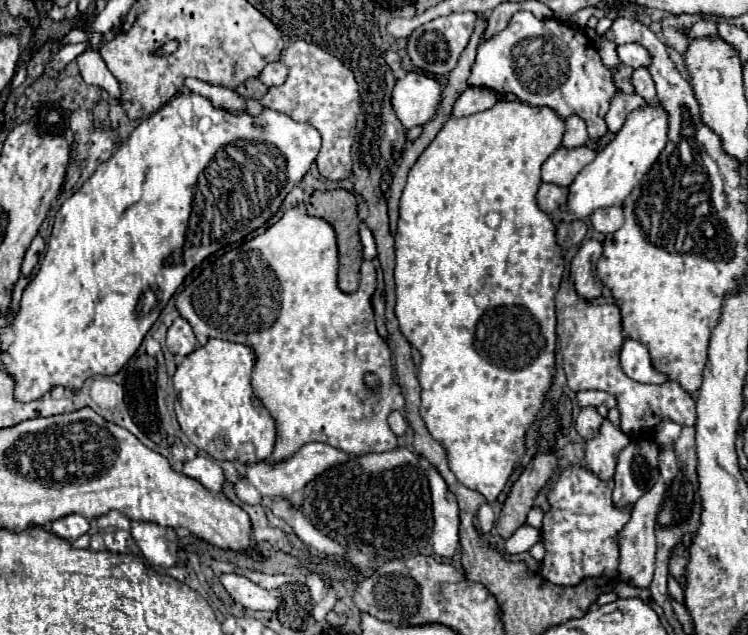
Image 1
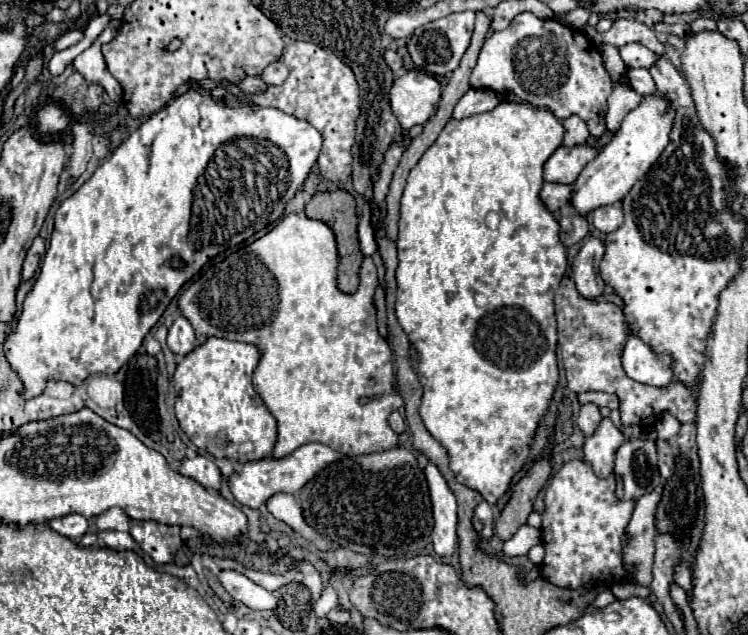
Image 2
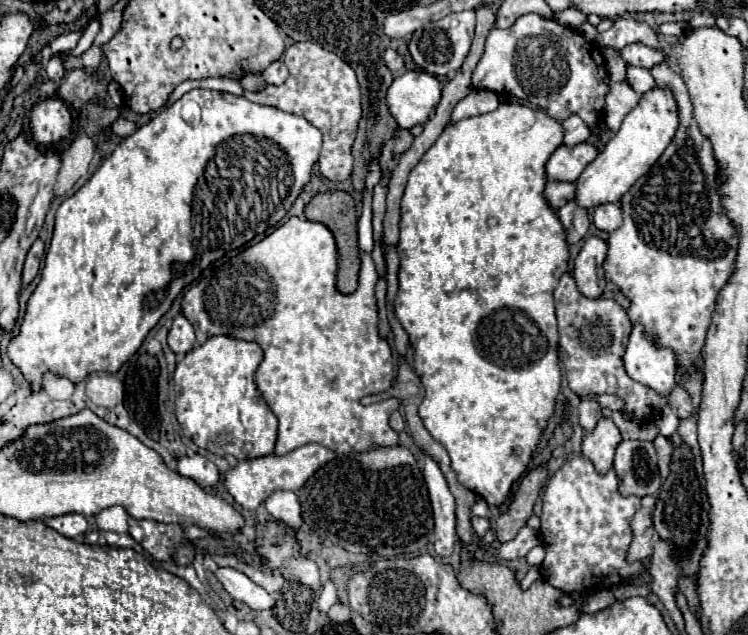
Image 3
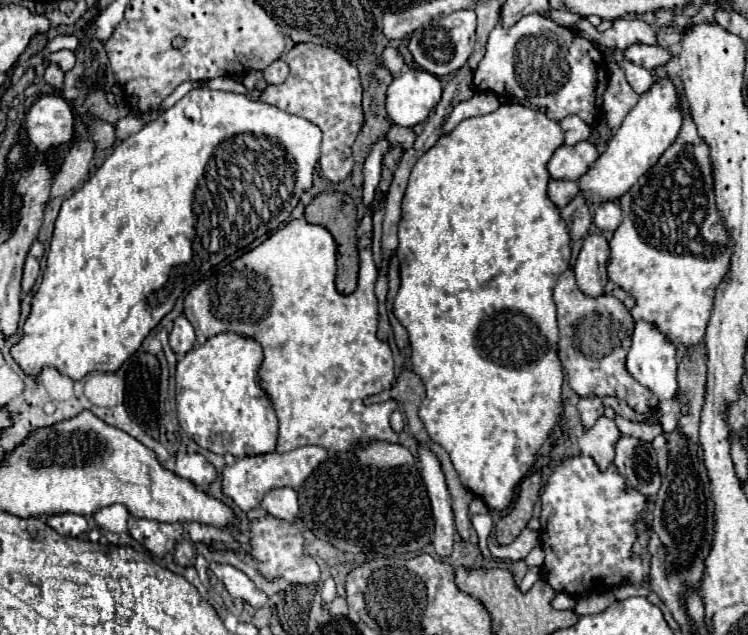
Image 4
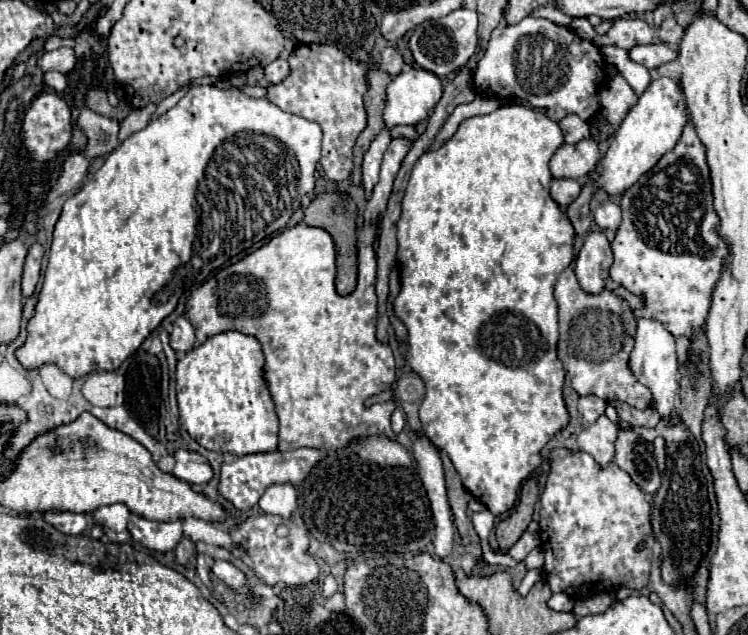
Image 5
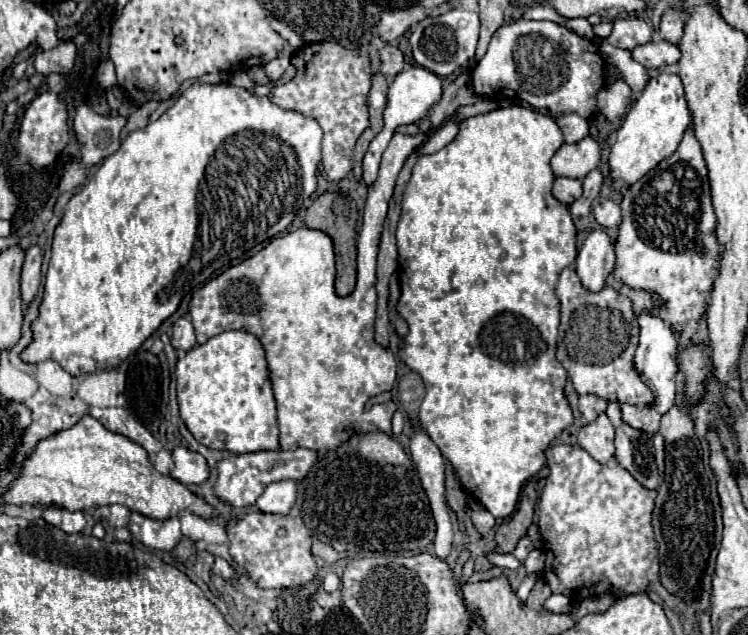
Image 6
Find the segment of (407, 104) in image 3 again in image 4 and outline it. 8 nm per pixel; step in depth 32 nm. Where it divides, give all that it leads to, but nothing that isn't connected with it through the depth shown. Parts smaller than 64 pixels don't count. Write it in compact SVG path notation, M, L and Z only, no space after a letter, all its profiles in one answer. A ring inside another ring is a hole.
M408 70L392 80L386 92L388 118L394 124L412 128L424 122L440 102L442 84L424 70Z

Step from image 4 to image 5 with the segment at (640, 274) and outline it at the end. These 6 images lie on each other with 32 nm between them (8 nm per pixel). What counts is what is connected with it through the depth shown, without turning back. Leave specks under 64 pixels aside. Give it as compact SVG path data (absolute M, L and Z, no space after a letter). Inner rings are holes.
M686 124L676 146L666 152L658 164L644 174L628 192L622 194L622 224L610 242L614 262L610 266L610 278L622 284L628 292L642 298L642 306L634 310L634 318L654 318L674 336L686 336L694 340L706 326L712 290L724 272L724 262L728 258L730 246L720 236L720 218L712 204L712 182L710 168L706 162L706 148L696 136L694 124Z

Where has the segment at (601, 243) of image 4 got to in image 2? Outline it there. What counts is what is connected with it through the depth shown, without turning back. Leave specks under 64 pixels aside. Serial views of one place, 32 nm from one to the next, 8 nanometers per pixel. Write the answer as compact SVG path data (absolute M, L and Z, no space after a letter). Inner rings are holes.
M588 238L572 262L572 278L580 296L594 300L602 294L604 282L598 276L596 262L604 256L604 244L598 238Z

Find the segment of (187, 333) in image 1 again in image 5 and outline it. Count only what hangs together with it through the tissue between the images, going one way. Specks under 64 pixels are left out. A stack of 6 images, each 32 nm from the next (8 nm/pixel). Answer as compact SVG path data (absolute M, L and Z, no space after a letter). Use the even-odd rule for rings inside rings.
M180 316L180 318L176 318L176 322L174 322L174 330L172 330L172 334L170 334L170 346L172 346L172 350L174 352L188 352L188 350L192 350L194 348L194 342L196 342L196 338L194 338L194 328L192 328L192 324L188 322L188 318L184 318L184 316Z

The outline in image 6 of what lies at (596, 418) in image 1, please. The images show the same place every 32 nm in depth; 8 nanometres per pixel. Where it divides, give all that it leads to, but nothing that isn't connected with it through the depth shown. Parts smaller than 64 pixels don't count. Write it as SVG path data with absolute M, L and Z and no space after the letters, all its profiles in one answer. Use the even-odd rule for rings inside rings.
M586 394L586 396L580 396L578 410L580 410L584 422L592 422L592 420L596 420L596 416L600 416L606 410L606 406L608 406L606 400L600 400L598 396Z

